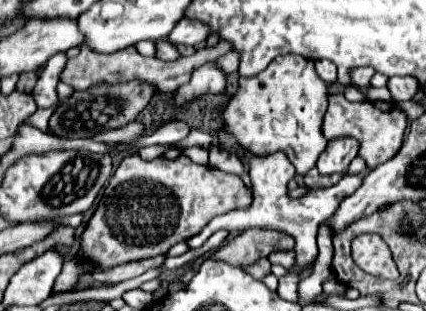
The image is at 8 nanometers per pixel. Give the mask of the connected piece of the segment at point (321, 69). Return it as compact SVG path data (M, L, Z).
M315 61L315 71L323 77L325 83L333 83L337 77L337 67L331 61Z

